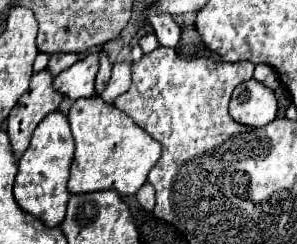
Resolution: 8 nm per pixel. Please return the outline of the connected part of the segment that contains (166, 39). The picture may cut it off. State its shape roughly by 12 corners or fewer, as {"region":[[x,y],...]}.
{"region":[[151,16],[161,46],[175,48],[181,28],[171,16]]}

